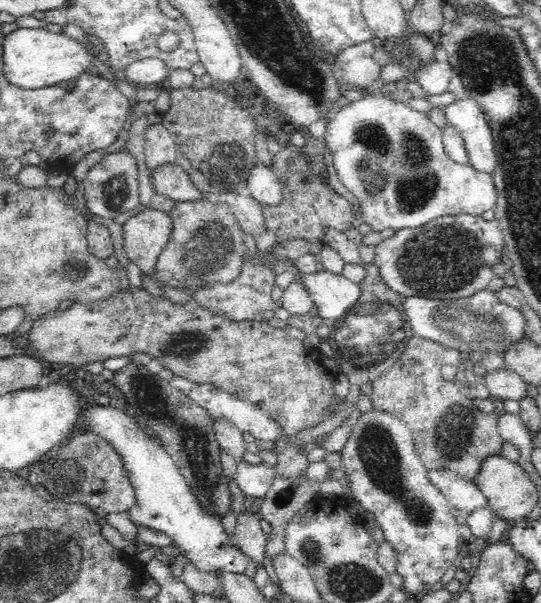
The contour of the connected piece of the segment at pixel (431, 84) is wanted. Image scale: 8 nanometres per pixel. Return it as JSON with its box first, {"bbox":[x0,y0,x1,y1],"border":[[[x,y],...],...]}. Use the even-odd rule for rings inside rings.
{"bbox":[413,60,453,95],"border":[[[433,60],[413,71],[421,88],[427,95],[440,95],[448,91],[449,81],[453,76],[451,64],[448,61]]]}

